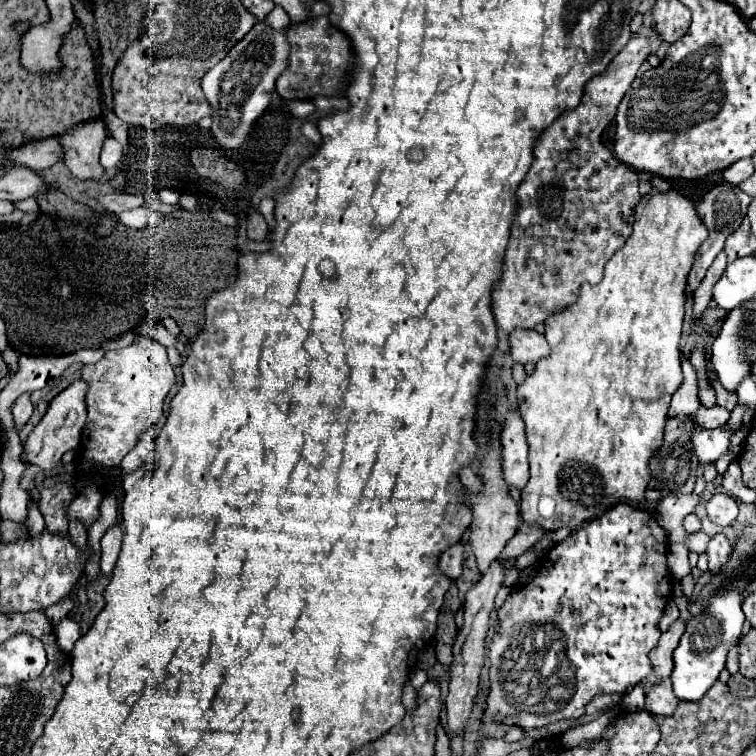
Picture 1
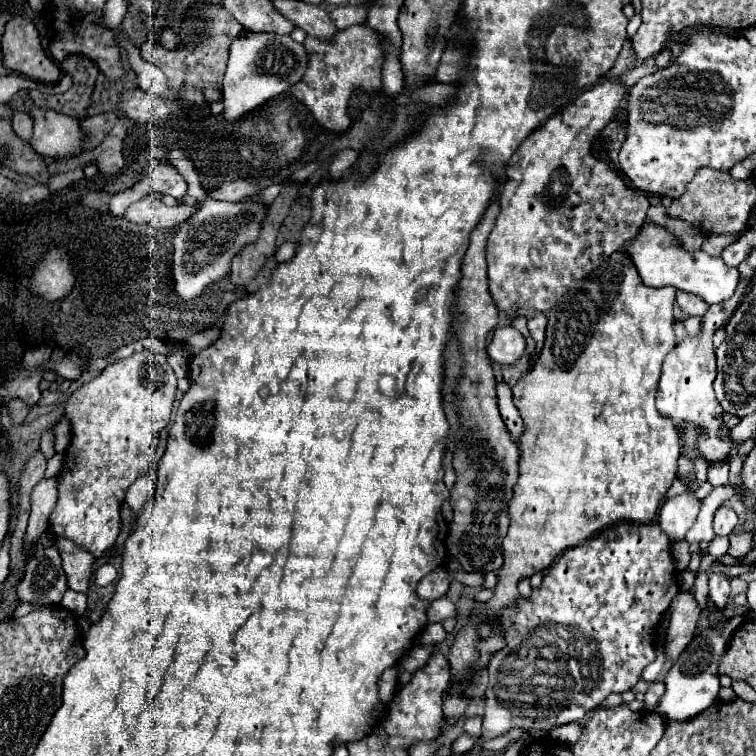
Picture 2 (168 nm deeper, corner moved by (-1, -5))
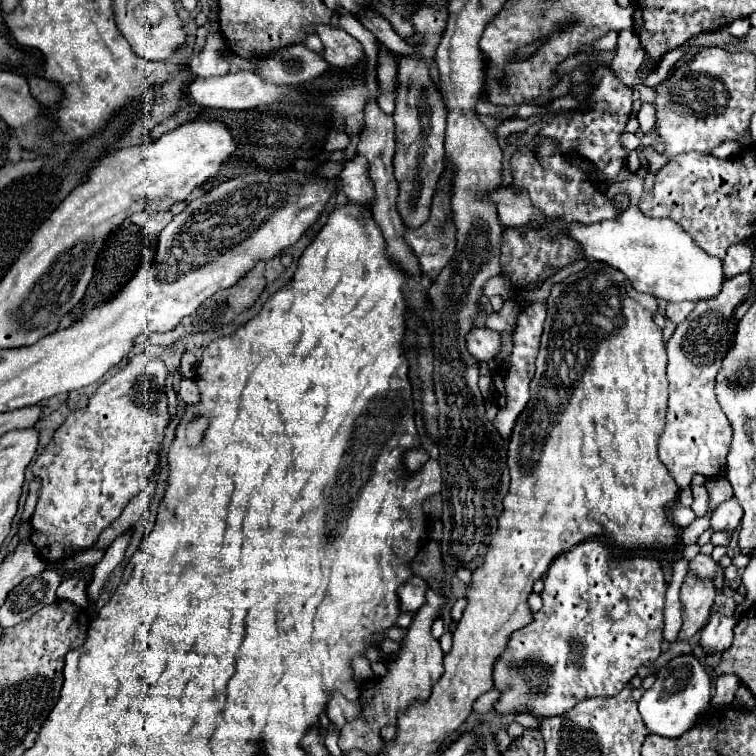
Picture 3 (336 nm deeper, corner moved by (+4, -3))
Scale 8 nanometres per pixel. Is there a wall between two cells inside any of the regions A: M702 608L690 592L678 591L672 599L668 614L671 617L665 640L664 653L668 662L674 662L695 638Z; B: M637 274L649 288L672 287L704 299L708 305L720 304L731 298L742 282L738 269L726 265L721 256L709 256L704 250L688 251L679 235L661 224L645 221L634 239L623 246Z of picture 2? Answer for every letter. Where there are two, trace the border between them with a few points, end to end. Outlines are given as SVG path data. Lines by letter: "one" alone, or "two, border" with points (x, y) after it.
A: one
B: one

